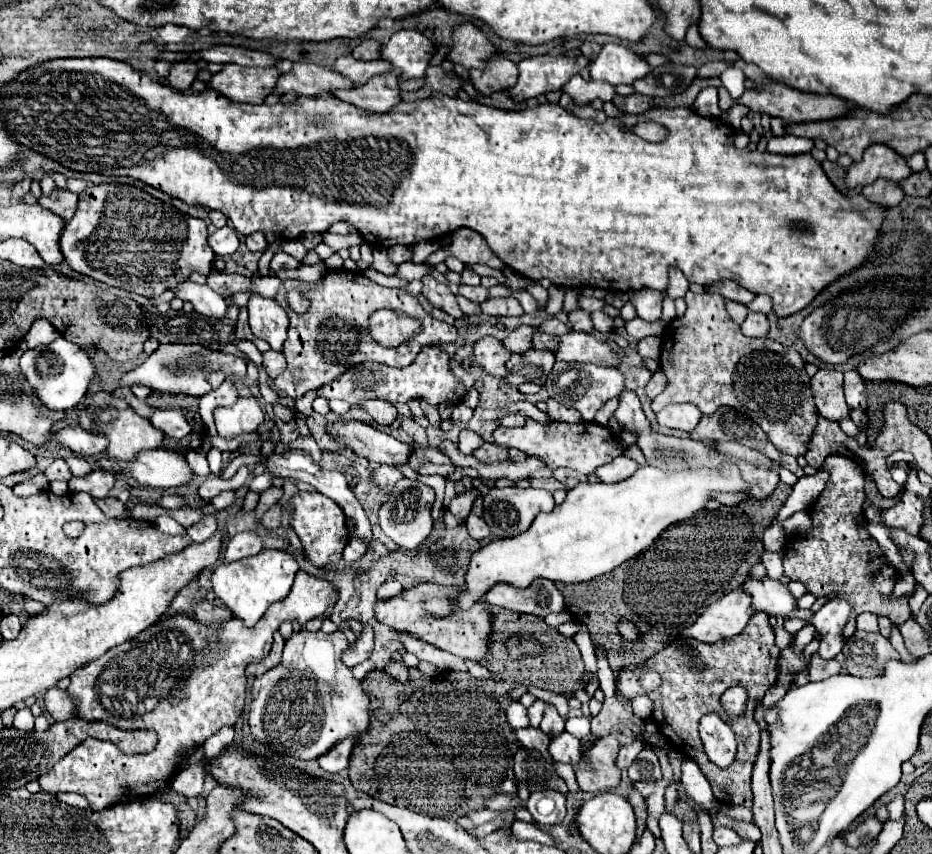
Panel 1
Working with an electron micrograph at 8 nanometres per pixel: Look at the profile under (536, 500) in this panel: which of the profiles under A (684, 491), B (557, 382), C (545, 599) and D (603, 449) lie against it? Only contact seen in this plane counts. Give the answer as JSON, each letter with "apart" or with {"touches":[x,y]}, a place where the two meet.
{"A":{"touches":[529,526]},"B":"apart","C":"apart","D":"apart"}

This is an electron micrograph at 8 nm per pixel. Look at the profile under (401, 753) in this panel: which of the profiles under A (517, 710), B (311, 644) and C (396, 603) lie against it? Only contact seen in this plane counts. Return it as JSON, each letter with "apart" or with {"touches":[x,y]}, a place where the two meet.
{"A":{"touches":[507,718]},"B":{"touches":[368,709]},"C":{"touches":[489,634]}}

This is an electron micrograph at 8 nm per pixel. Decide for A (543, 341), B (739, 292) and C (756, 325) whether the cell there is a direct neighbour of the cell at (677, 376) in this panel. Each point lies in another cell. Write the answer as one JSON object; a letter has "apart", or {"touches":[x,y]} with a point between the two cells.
{"A":"apart","B":{"touches":[718,294]},"C":{"touches":[750,336]}}

